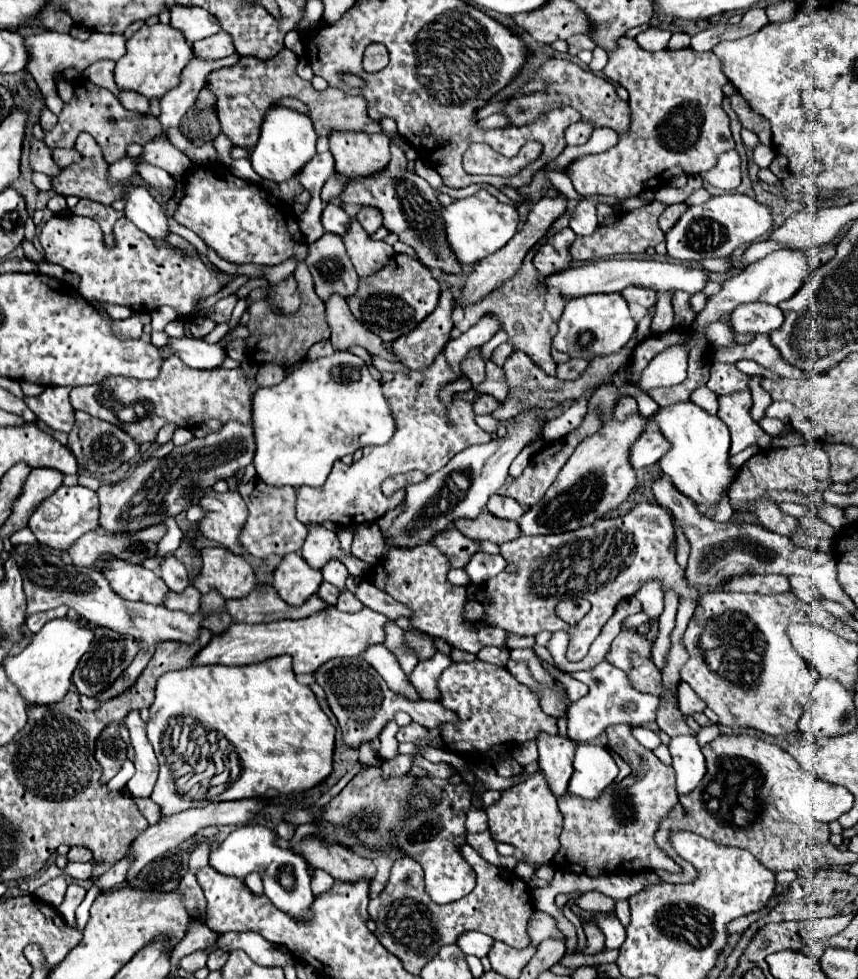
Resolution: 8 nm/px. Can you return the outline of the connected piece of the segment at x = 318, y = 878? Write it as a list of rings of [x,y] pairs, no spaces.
[[[314,869],[314,875],[312,875],[312,891],[314,891],[314,895],[320,895],[320,893],[328,891],[328,887],[332,887],[332,883],[334,883],[334,879],[326,871]]]

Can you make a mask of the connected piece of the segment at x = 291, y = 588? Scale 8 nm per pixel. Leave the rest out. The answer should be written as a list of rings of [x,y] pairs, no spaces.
[[[290,553],[282,557],[272,581],[278,595],[290,605],[304,603],[312,593],[318,591],[320,583],[322,571],[310,567],[300,553]]]

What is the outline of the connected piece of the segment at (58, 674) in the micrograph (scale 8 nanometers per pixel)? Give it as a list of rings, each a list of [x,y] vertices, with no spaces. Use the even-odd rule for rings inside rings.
[[[68,617],[52,619],[38,633],[32,635],[30,645],[22,653],[6,655],[2,667],[10,683],[14,683],[16,689],[20,691],[26,705],[58,703],[68,693],[72,671],[76,669],[80,657],[88,651],[90,641],[92,641],[92,631],[80,627],[78,621],[70,621]]]

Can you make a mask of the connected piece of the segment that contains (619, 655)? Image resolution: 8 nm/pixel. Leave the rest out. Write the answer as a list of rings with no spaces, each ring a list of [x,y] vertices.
[[[622,629],[616,639],[612,641],[612,649],[608,653],[608,661],[622,671],[632,669],[632,655],[638,657],[650,657],[650,643],[636,643],[636,633]]]

